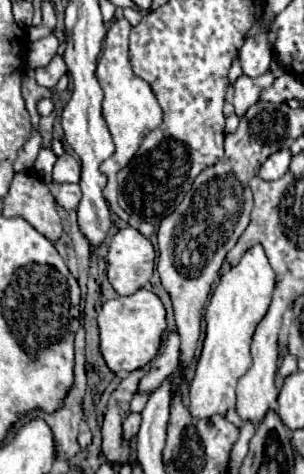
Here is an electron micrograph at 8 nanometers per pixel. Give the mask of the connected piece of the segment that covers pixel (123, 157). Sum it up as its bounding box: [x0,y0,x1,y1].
[96,18,162,220]

